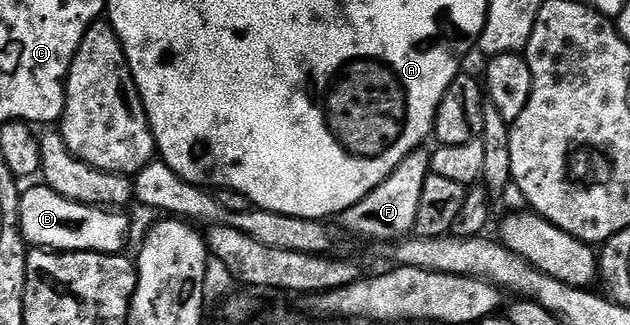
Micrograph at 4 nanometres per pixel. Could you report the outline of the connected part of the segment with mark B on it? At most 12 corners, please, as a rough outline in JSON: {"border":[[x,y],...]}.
{"border":[[37,184],[20,234],[53,252],[119,254],[127,213]]}

